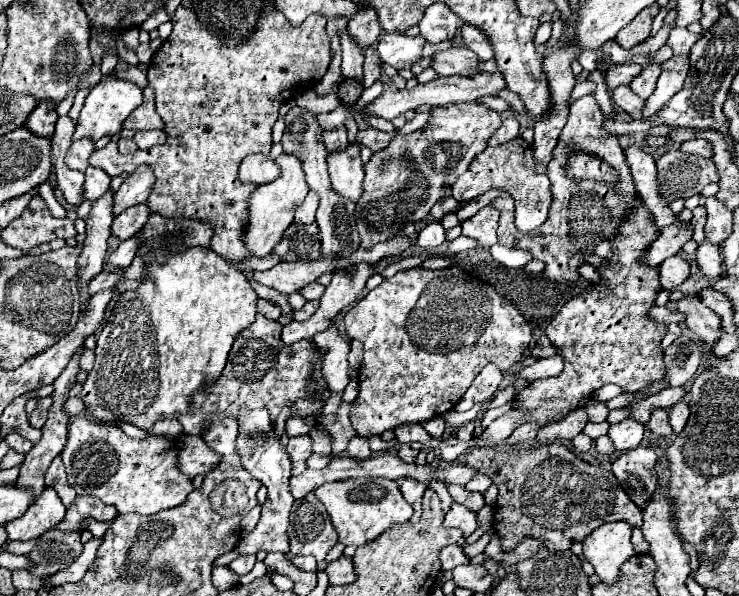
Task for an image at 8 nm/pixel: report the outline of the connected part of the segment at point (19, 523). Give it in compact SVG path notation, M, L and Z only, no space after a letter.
M44 488L44 492L34 500L32 508L20 518L6 524L6 534L10 540L34 540L58 526L66 516L66 506L60 502L52 488Z

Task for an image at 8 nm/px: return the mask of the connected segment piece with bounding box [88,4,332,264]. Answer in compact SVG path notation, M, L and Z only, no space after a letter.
M264 4L254 32L248 36L248 40L236 46L222 44L220 36L210 34L208 28L204 28L204 24L196 18L196 12L190 8L178 6L172 16L172 24L172 34L154 54L148 70L148 86L156 94L156 112L160 112L160 116L166 120L166 144L122 155L118 152L117 142L110 141L102 150L94 150L88 162L90 166L102 168L108 176L130 174L140 164L148 164L156 174L156 184L150 192L148 208L166 218L194 218L212 224L214 236L210 240L210 250L232 264L240 264L252 258L252 252L242 242L242 234L248 220L248 200L254 188L238 180L238 166L248 154L270 152L272 126L278 118L280 106L298 92L314 88L326 74L332 60L326 18L310 14L300 26L292 26L288 20L284 20L284 14Z

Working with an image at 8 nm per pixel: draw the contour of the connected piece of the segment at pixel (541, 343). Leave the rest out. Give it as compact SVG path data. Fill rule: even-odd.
M540 336L534 342L534 346L530 348L530 356L534 356L534 358L548 358L552 354L556 354L556 348L550 344L550 340L546 336Z

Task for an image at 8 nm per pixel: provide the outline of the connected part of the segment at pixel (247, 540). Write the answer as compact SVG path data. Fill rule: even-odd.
M240 410L236 418L238 418L236 454L240 456L242 466L268 488L268 498L262 504L262 516L260 516L256 528L240 540L236 550L240 554L256 554L258 550L266 550L266 552L278 550L278 552L286 554L290 550L286 528L288 528L290 508L294 502L294 496L290 494L290 488L288 488L288 478L290 478L290 470L292 470L290 456L286 452L286 446L282 446L278 442L278 436L276 436L268 410L246 410L246 412Z

